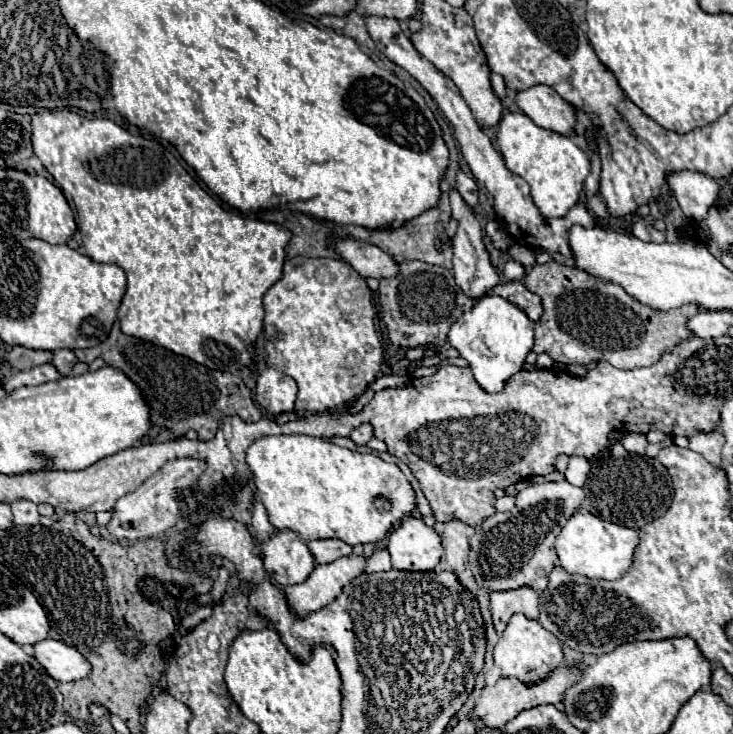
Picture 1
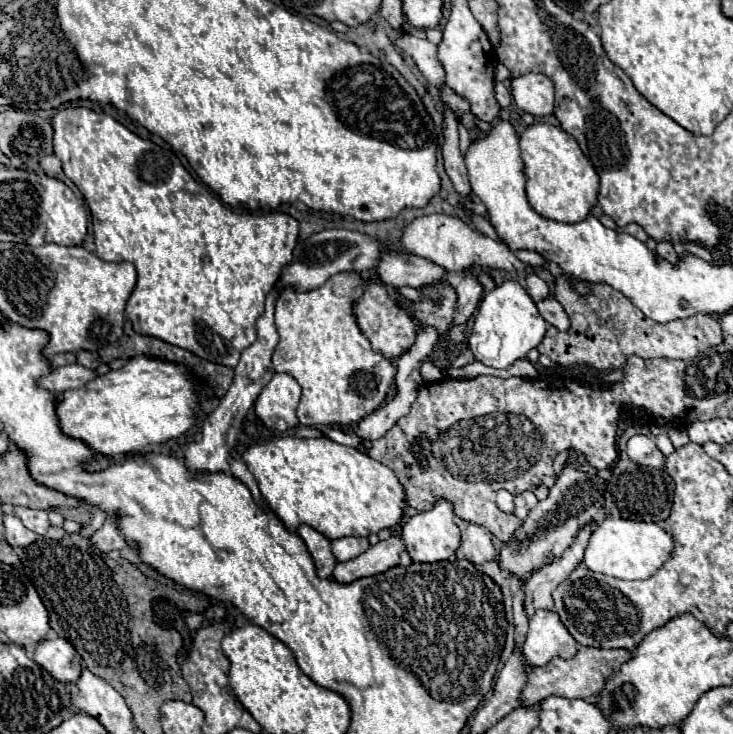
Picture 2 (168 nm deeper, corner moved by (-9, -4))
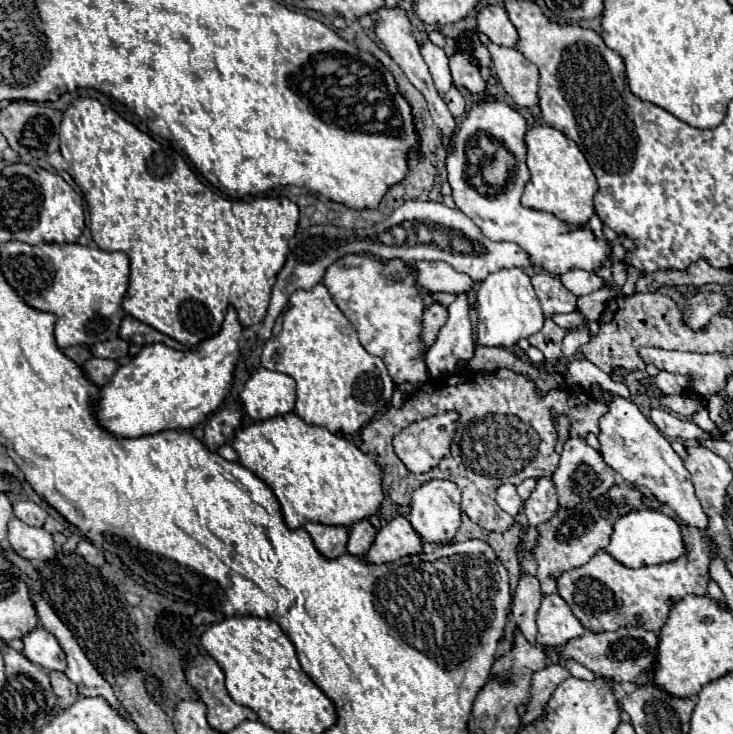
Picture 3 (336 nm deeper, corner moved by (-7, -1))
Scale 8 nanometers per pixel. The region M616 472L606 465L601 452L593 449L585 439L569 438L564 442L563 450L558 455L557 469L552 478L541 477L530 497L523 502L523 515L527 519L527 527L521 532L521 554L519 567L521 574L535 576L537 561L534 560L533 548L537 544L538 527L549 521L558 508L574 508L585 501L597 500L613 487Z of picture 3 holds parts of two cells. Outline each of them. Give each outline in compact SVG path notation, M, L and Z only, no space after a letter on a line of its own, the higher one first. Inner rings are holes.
M569 438L564 442L558 455L557 469L552 474L552 484L557 493L558 506L562 509L574 508L585 501L597 500L613 487L616 472L606 465L601 452L593 449L585 439Z
M541 477L540 480L537 480L534 492L523 502L522 510L523 515L527 519L527 527L521 532L521 554L519 554L518 560L521 574L535 576L537 572L537 561L534 560L533 548L537 544L538 527L543 525L546 521L549 521L557 512L558 508L557 493L551 478Z

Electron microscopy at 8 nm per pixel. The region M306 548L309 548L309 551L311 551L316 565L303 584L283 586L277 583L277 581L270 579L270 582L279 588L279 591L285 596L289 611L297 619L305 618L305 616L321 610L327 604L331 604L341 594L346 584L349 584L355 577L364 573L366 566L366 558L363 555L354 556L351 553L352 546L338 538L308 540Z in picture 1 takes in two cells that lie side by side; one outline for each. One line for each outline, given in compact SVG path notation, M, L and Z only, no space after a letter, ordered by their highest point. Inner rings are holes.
M338 538L308 540L306 548L309 548L309 551L311 551L316 565L335 562L335 560L344 558L344 556L350 556L352 551L352 546Z
M351 553L350 556L344 556L344 558L329 564L315 565L315 569L313 569L313 572L311 572L303 584L283 586L272 579L270 579L270 582L279 588L279 591L285 596L287 607L294 618L300 619L317 612L317 610L321 610L327 604L331 604L341 594L346 584L349 584L355 577L364 573L365 566L366 558L363 555L354 556Z

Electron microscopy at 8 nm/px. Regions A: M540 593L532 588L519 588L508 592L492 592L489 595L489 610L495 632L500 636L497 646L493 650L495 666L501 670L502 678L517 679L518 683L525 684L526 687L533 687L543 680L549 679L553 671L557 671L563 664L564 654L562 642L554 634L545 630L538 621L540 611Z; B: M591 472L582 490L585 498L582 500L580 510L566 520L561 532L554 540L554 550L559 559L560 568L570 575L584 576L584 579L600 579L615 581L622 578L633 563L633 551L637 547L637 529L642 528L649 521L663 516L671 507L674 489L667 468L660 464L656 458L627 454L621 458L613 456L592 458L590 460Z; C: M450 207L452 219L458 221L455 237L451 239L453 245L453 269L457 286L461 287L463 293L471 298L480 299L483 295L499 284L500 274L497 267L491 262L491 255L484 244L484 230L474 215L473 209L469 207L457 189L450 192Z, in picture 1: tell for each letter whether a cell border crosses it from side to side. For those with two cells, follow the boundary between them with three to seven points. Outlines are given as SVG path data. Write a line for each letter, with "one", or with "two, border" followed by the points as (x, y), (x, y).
A: two, border (537, 620), (529, 619), (517, 612), (507, 622), (500, 637)
B: two, border (580, 510), (592, 512), (601, 519), (636, 530)
C: one

